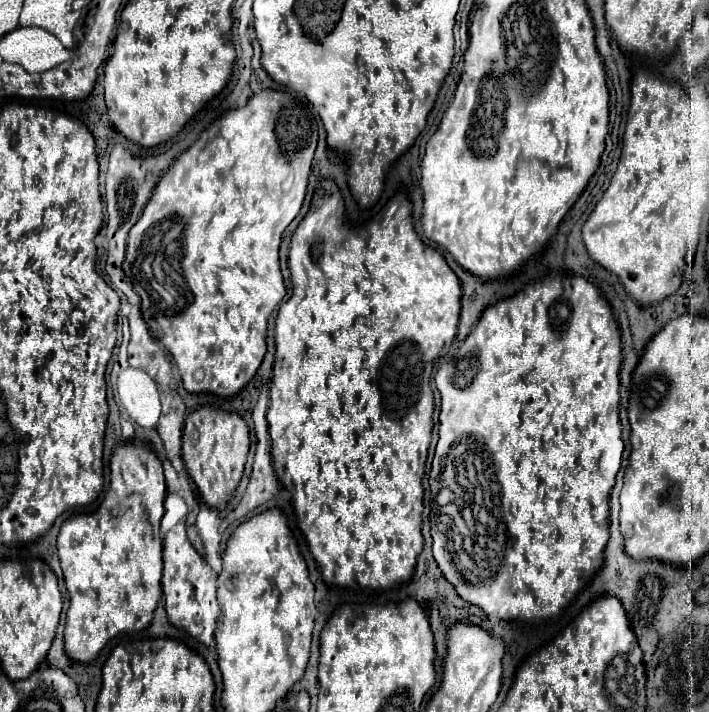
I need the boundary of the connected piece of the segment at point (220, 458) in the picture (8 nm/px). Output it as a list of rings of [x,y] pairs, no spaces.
[[[202,406],[194,410],[194,414],[188,414],[182,434],[182,460],[192,482],[196,484],[200,500],[206,506],[218,510],[226,508],[228,500],[232,498],[242,480],[248,448],[248,426],[238,414],[210,406]]]

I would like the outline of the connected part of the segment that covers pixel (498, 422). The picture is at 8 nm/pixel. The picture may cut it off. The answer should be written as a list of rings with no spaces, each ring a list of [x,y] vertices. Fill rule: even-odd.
[[[552,272],[548,278],[526,286],[516,296],[500,300],[496,306],[484,310],[480,322],[472,328],[472,334],[468,334],[468,338],[448,362],[448,366],[440,366],[440,370],[436,372],[436,386],[442,394],[442,408],[440,440],[436,444],[436,454],[432,460],[430,482],[452,482],[452,486],[430,486],[430,490],[432,494],[440,494],[440,502],[452,502],[452,510],[436,510],[436,514],[430,516],[432,552],[442,576],[450,584],[454,584],[458,596],[470,604],[480,606],[488,616],[496,616],[500,620],[556,620],[560,612],[578,596],[578,592],[594,578],[594,574],[604,564],[604,550],[610,532],[608,496],[614,486],[614,478],[620,470],[624,450],[618,420],[618,370],[622,364],[620,350],[620,332],[614,322],[612,310],[602,298],[600,290],[592,282],[586,282],[586,278],[582,276],[554,276]],[[490,534],[504,534],[504,562],[496,566],[496,572],[488,570],[488,562],[492,562],[492,540],[486,536]]]

